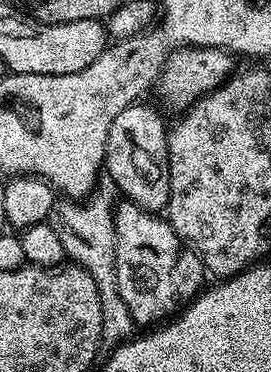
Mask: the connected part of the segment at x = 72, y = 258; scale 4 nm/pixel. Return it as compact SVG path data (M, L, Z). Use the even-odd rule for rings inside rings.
M103 174L94 184L94 190L79 201L77 199L59 198L50 210L48 220L50 227L56 231L65 251L65 258L71 264L82 267L96 281L96 293L100 293L100 321L102 322L102 341L106 345L117 345L126 342L135 334L136 324L132 313L128 313L128 305L124 305L124 297L120 297L120 289L116 285L116 237L114 236L114 208L116 206L116 188L112 177Z

